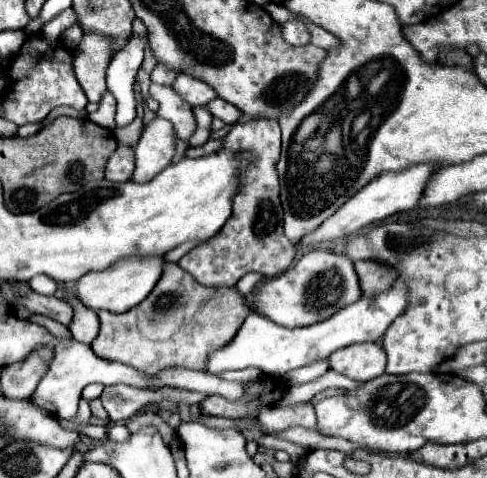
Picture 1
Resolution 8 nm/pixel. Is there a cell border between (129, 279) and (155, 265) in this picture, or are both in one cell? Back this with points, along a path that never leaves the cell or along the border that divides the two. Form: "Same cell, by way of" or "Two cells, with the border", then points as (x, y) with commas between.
Same cell, by way of (142, 276)

